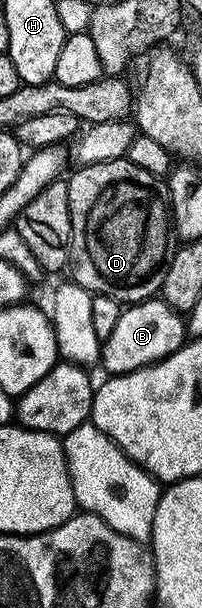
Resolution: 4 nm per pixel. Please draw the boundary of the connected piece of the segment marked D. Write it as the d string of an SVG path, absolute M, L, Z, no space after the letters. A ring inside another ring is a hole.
M128 160L105 162L104 164L96 164L95 166L83 166L75 169L75 171L75 174L69 175L68 178L70 183L70 215L72 216L69 269L71 271L74 270L73 281L86 289L90 295L100 298L111 298L123 304L137 304L157 299L162 293L164 267L167 265L168 259L172 254L172 247L170 248L170 238L172 239L171 207L164 197L163 187L161 190L158 187L161 185L159 185L153 176L148 172L144 172L144 168L140 168Z

